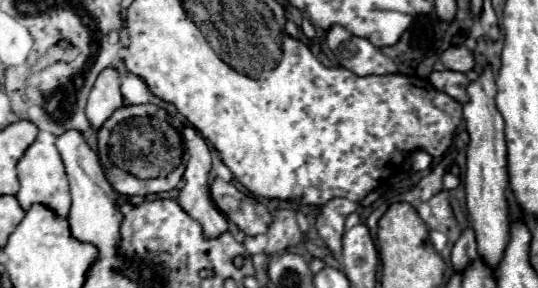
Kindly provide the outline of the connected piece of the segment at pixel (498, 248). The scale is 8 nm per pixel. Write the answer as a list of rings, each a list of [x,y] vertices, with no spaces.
[[[486,69],[470,87],[468,87],[468,97],[470,101],[464,105],[464,121],[466,129],[470,135],[470,145],[468,145],[468,157],[466,157],[466,205],[470,213],[470,227],[474,229],[476,235],[476,245],[478,245],[478,255],[492,265],[492,271],[496,271],[496,265],[500,263],[500,257],[504,255],[504,249],[510,241],[510,203],[508,203],[508,173],[506,173],[506,139],[504,139],[504,119],[500,111],[496,109],[494,97],[496,97],[496,83],[494,83],[494,73],[492,69]]]

